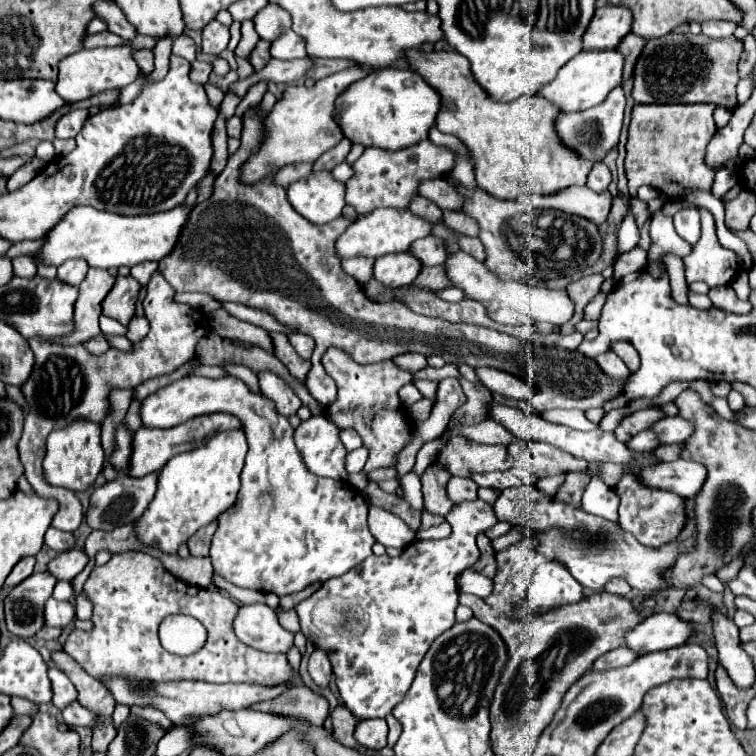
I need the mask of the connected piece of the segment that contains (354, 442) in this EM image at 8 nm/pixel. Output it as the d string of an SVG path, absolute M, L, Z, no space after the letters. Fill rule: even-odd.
M340 429L340 441L344 443L344 447L348 451L354 451L354 449L362 447L362 439L354 429Z

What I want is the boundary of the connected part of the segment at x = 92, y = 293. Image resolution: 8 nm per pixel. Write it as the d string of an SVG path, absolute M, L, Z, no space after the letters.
M88 269L88 275L84 283L80 283L80 297L76 301L76 311L74 311L74 325L76 331L68 335L68 339L50 339L60 345L74 345L74 343L84 343L96 335L100 335L98 327L98 317L102 315L102 301L114 287L116 277L110 275L104 269Z

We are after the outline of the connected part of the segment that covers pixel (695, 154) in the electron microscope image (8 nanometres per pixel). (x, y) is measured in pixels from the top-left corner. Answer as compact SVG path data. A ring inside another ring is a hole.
M707 103L634 105L624 161L632 195L636 195L636 187L642 185L656 187L668 201L678 201L696 189L710 191L718 169L708 167L704 157L716 133L712 117L715 109L714 104Z

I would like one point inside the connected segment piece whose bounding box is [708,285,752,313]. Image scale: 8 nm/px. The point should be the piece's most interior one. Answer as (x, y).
(724, 297)

